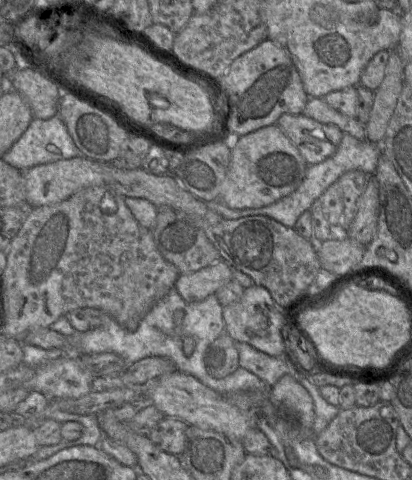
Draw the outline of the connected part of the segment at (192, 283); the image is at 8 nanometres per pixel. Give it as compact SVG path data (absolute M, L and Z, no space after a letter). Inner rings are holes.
M220 260L190 274L180 274L174 288L188 303L199 302L215 294L233 279L229 265Z

